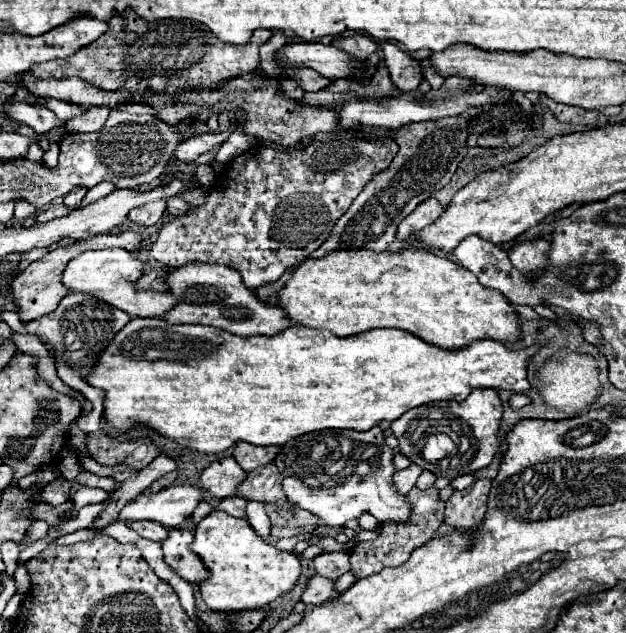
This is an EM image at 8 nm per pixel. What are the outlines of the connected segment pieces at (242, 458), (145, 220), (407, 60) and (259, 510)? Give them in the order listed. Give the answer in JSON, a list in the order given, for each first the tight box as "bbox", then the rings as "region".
[{"bbox":[234,442,278,472],"region":[[[238,442],[234,446],[234,458],[246,472],[252,472],[254,468],[272,462],[278,452],[278,446],[254,446],[250,442]]]},{"bbox":[128,200,166,226],"region":[[[154,200],[152,204],[144,204],[140,208],[132,208],[128,218],[134,224],[150,226],[150,224],[156,224],[164,216],[164,210],[166,210],[166,200]]]},{"bbox":[381,42,424,92],"region":[[[386,42],[386,44],[382,44],[381,48],[385,55],[384,65],[390,72],[394,86],[400,88],[402,92],[416,90],[424,78],[420,62],[400,50],[396,44]]]},{"bbox":[246,502,270,540],"region":[[[248,502],[246,514],[248,514],[248,522],[252,524],[254,532],[258,532],[258,536],[262,540],[268,540],[270,538],[270,518],[264,512],[264,504],[260,504],[260,502]]]}]

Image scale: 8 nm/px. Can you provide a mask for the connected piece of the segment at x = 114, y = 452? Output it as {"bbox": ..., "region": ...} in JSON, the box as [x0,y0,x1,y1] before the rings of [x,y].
{"bbox":[88,434,158,470],"region":[[[90,434],[88,454],[104,466],[128,464],[136,470],[142,470],[148,462],[152,462],[158,456],[158,450],[148,438],[140,438],[132,444],[128,444],[128,442],[116,442],[108,436]]]}

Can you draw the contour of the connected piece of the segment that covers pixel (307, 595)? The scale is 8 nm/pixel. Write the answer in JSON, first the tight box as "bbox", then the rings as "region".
{"bbox":[302,574,340,606],"region":[[[312,574],[306,590],[302,592],[302,602],[308,606],[320,606],[324,602],[336,600],[338,596],[340,596],[340,592],[334,590],[334,580],[328,580],[320,574]]]}

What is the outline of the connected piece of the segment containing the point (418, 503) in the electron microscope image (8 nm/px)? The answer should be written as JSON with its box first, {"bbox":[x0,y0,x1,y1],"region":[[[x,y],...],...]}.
{"bbox":[350,486,444,578],"region":[[[414,486],[408,492],[408,500],[412,504],[412,520],[410,522],[406,522],[406,524],[382,524],[382,532],[376,540],[356,544],[356,548],[350,554],[352,572],[356,578],[368,578],[386,566],[404,564],[408,560],[410,552],[420,548],[420,544],[426,544],[438,532],[438,528],[442,526],[442,516],[444,516],[444,502],[438,500],[438,490],[436,488],[420,490]]]}

